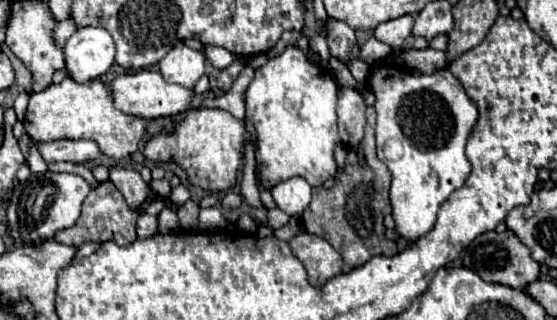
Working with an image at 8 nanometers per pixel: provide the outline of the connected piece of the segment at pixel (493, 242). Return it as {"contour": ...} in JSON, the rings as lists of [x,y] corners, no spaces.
{"contour":[[[506,230],[502,234],[486,232],[486,234],[478,236],[464,252],[464,266],[474,270],[486,282],[504,284],[504,286],[510,286],[516,290],[524,290],[526,284],[534,282],[540,274],[540,266],[538,266],[538,262],[534,262],[530,258],[528,246],[524,246],[512,230]]]}

